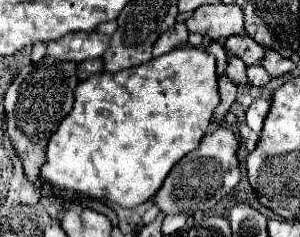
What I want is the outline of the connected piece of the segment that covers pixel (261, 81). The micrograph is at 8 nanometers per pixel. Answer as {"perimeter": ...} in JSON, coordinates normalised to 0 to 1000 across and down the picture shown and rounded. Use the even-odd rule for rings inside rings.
{"perimeter":[[[860,270],[827,278],[820,312],[827,312],[827,346],[833,346],[833,363],[860,363],[860,371],[887,363],[887,354],[907,338],[907,321],[900,321],[873,278],[860,278]]]}

